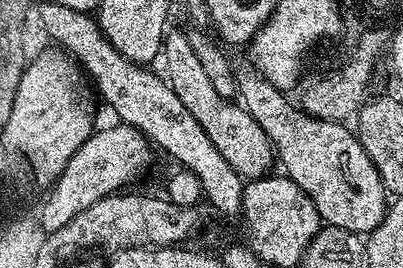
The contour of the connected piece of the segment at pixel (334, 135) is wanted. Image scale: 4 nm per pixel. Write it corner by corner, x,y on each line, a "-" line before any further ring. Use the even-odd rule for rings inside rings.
252,64
236,70
237,97
240,104
253,116
255,123
263,127
263,131
269,137
270,146
275,150
282,165
284,176
289,177
296,185
308,195
311,203
319,211
322,222
325,225
334,225
343,231
368,235
383,223
387,208
387,194
383,185
383,179
379,179
379,171
375,171
375,163
363,151
361,142
357,140
354,130
348,124
339,121
324,121
323,118
310,117
295,104
289,105
284,92
275,88
263,74

